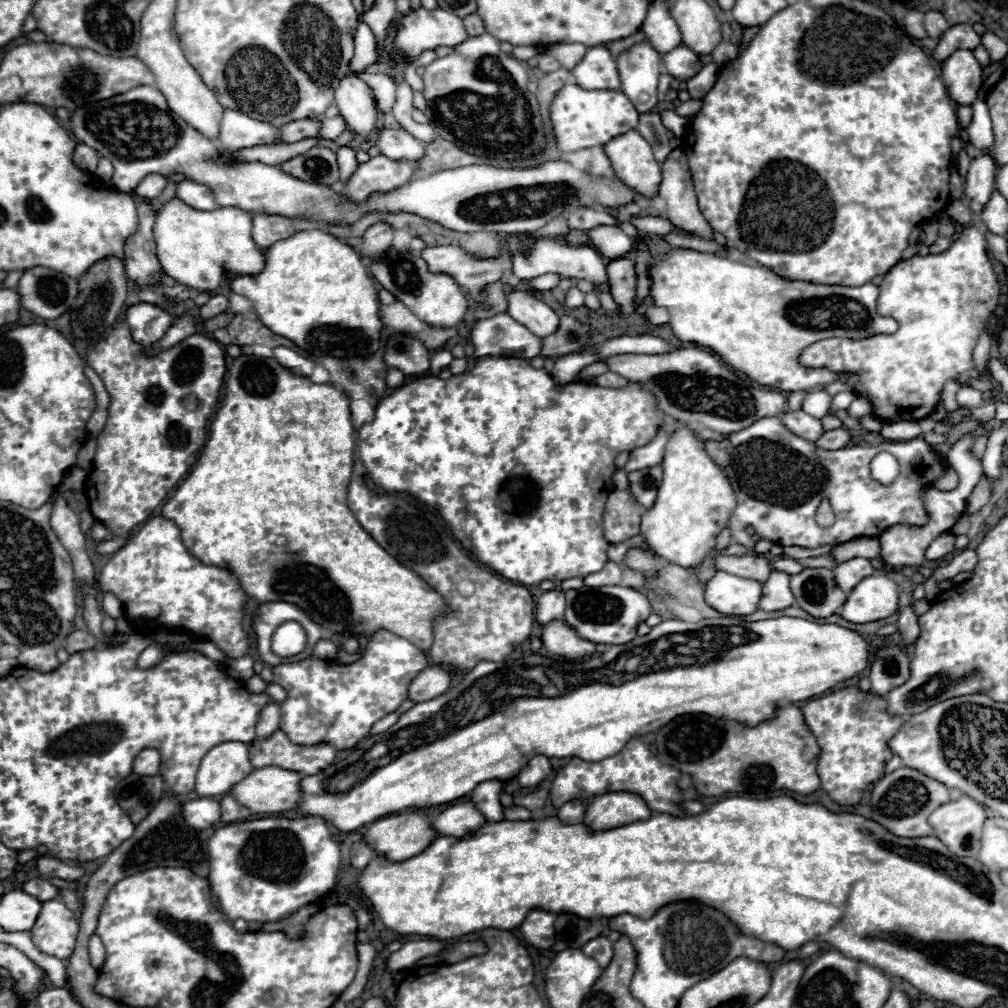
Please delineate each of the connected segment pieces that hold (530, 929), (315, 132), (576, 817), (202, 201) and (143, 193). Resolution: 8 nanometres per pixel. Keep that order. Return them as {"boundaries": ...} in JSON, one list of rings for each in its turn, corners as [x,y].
{"boundaries":[[[[531,910],[525,918],[525,922],[521,924],[521,934],[523,938],[541,950],[547,950],[553,946],[555,942],[555,914],[547,912],[547,910]]],[[[303,118],[281,128],[283,142],[297,142],[303,138],[321,138],[319,134],[319,120],[317,118]]],[[[571,800],[571,802],[567,802],[567,804],[563,804],[559,808],[557,818],[563,824],[581,824],[583,822],[583,814],[585,814],[585,806],[579,800]]],[[[193,180],[179,182],[175,196],[197,210],[215,210],[217,208],[215,196],[211,196],[211,190],[205,184],[195,184]]],[[[147,176],[147,178],[143,178],[143,180],[133,188],[133,194],[141,196],[141,198],[145,198],[145,200],[153,200],[153,198],[157,198],[157,196],[165,190],[165,186],[167,186],[169,180],[171,180],[169,176]]]]}

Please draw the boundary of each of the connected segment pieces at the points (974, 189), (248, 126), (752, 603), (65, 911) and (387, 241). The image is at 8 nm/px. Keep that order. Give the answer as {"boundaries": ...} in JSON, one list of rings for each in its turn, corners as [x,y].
{"boundaries":[[[[983,154],[971,160],[965,178],[965,204],[971,208],[973,214],[979,214],[991,198],[991,192],[995,188],[995,170],[997,164],[991,154]]],[[[225,110],[221,120],[221,138],[223,150],[235,152],[237,148],[251,148],[261,144],[279,144],[279,128],[273,124],[263,124],[261,120],[253,120],[251,116]]],[[[719,570],[705,584],[705,600],[721,614],[749,616],[757,610],[761,600],[761,584]]],[[[47,900],[41,904],[39,918],[31,928],[33,944],[49,956],[69,958],[75,948],[79,922],[75,914],[59,900]]],[[[385,222],[373,224],[363,234],[361,256],[375,260],[375,256],[379,256],[379,252],[387,252],[387,248],[391,248],[391,240],[393,240],[393,228],[389,224],[385,224]]]]}

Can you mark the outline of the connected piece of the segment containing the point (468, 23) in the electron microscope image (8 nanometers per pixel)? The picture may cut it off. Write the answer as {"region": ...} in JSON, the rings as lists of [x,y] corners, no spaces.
{"region":[[[471,14],[471,16],[465,16],[463,18],[463,24],[465,24],[465,30],[469,36],[479,36],[485,32],[485,26],[483,26],[483,20],[477,16],[477,14]]]}

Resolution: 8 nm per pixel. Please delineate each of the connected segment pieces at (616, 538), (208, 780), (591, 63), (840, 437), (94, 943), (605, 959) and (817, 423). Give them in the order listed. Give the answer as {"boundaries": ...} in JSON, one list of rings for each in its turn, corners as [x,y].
{"boundaries":[[[[615,490],[609,500],[603,514],[603,530],[605,538],[615,542],[625,542],[639,534],[643,508],[633,500],[629,490]]],[[[223,742],[207,752],[197,770],[197,796],[223,796],[253,770],[249,746],[243,742]]],[[[601,46],[589,48],[585,58],[571,70],[571,74],[575,76],[575,82],[587,90],[597,90],[597,88],[619,90],[621,88],[617,64],[613,56],[609,54],[609,50]]],[[[837,428],[837,430],[831,430],[831,432],[825,432],[815,444],[819,448],[825,448],[825,450],[839,450],[843,448],[847,442],[849,442],[849,430],[845,428]]],[[[91,936],[89,938],[89,956],[91,956],[91,964],[93,968],[101,968],[103,962],[105,962],[105,948],[103,948],[103,942],[99,936]]],[[[597,936],[595,940],[589,940],[589,942],[583,946],[583,952],[585,952],[587,956],[595,958],[601,968],[607,968],[607,964],[609,964],[611,958],[613,958],[613,944],[611,944],[609,938],[605,938],[605,936]]],[[[795,410],[795,412],[785,412],[779,416],[785,424],[785,428],[789,428],[791,432],[795,432],[797,436],[815,442],[821,434],[823,434],[823,426],[821,420],[805,414],[803,410]]]]}

